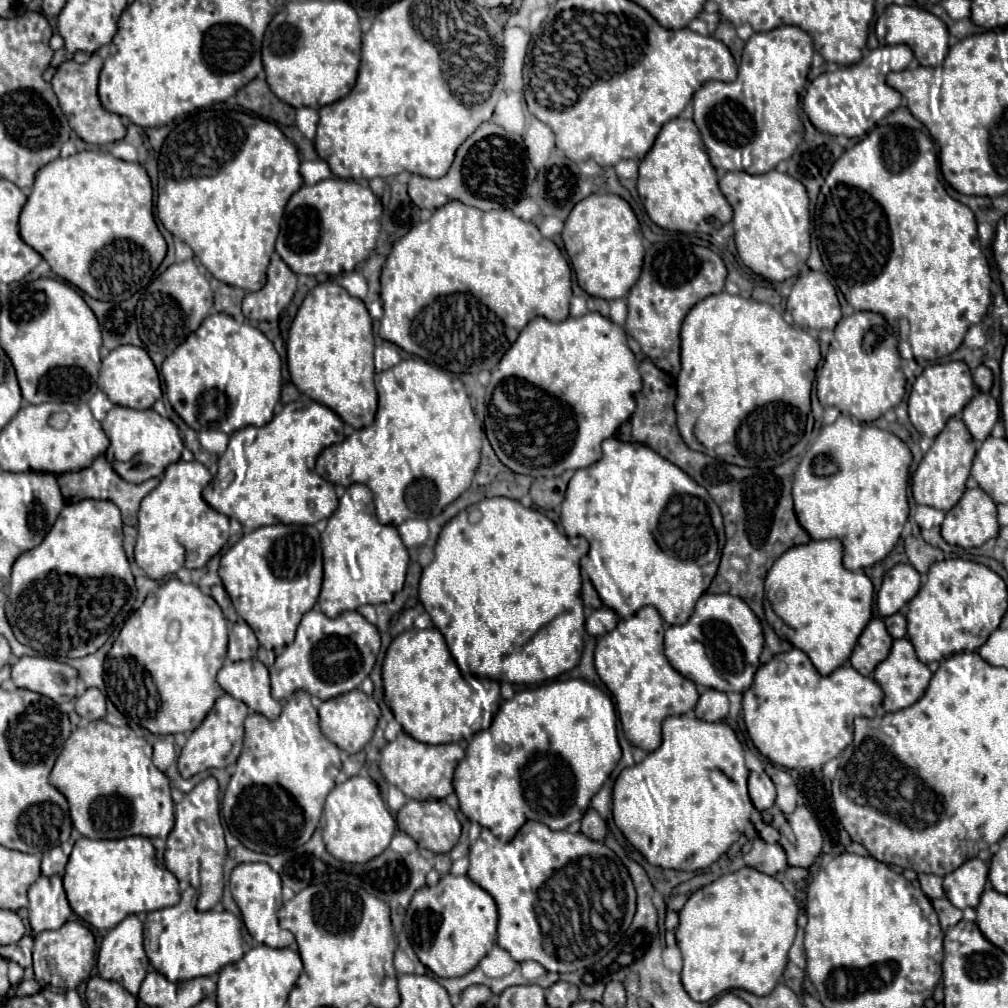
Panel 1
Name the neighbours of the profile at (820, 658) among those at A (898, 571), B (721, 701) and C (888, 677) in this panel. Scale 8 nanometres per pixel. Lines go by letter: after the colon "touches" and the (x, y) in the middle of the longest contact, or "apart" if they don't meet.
A: touches (873, 603)
B: apart
C: apart

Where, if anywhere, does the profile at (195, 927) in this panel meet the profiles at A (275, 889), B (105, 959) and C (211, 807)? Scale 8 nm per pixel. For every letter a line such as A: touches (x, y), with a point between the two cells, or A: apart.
A: touches (242, 923)
B: touches (143, 944)
C: touches (196, 902)

